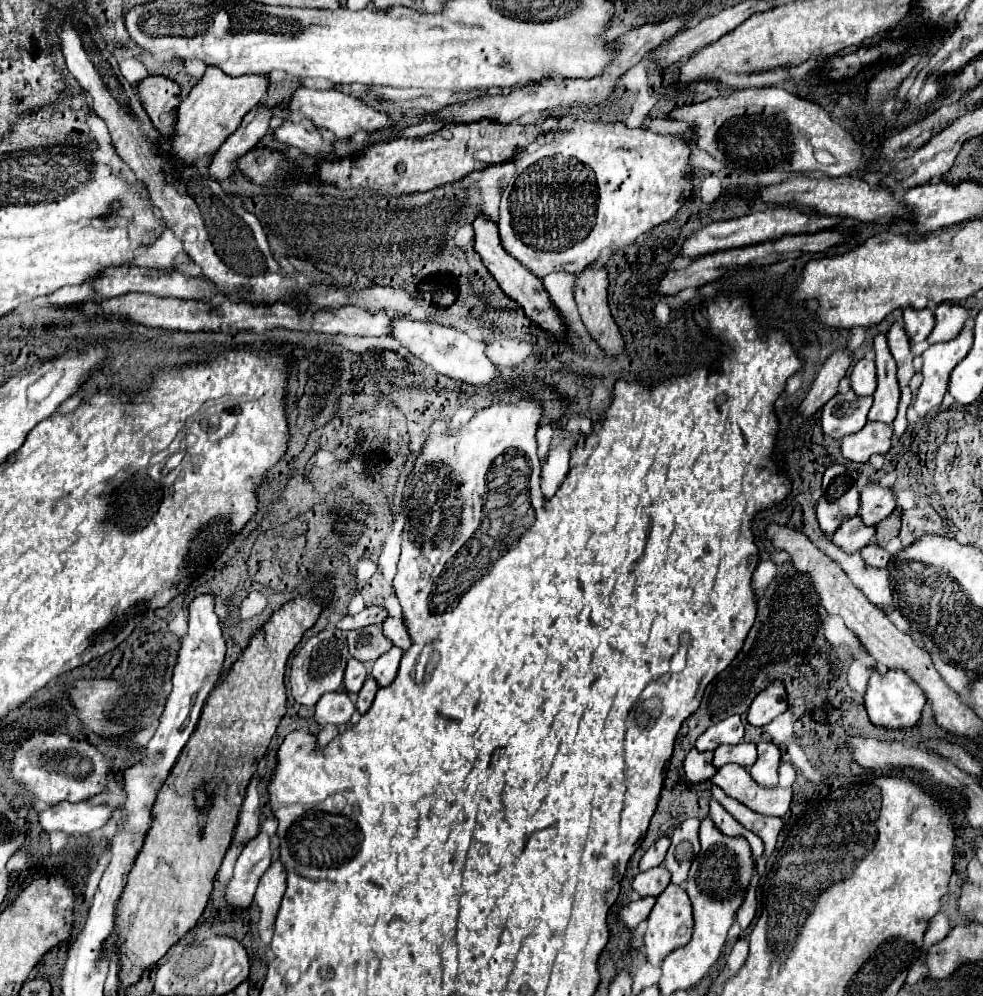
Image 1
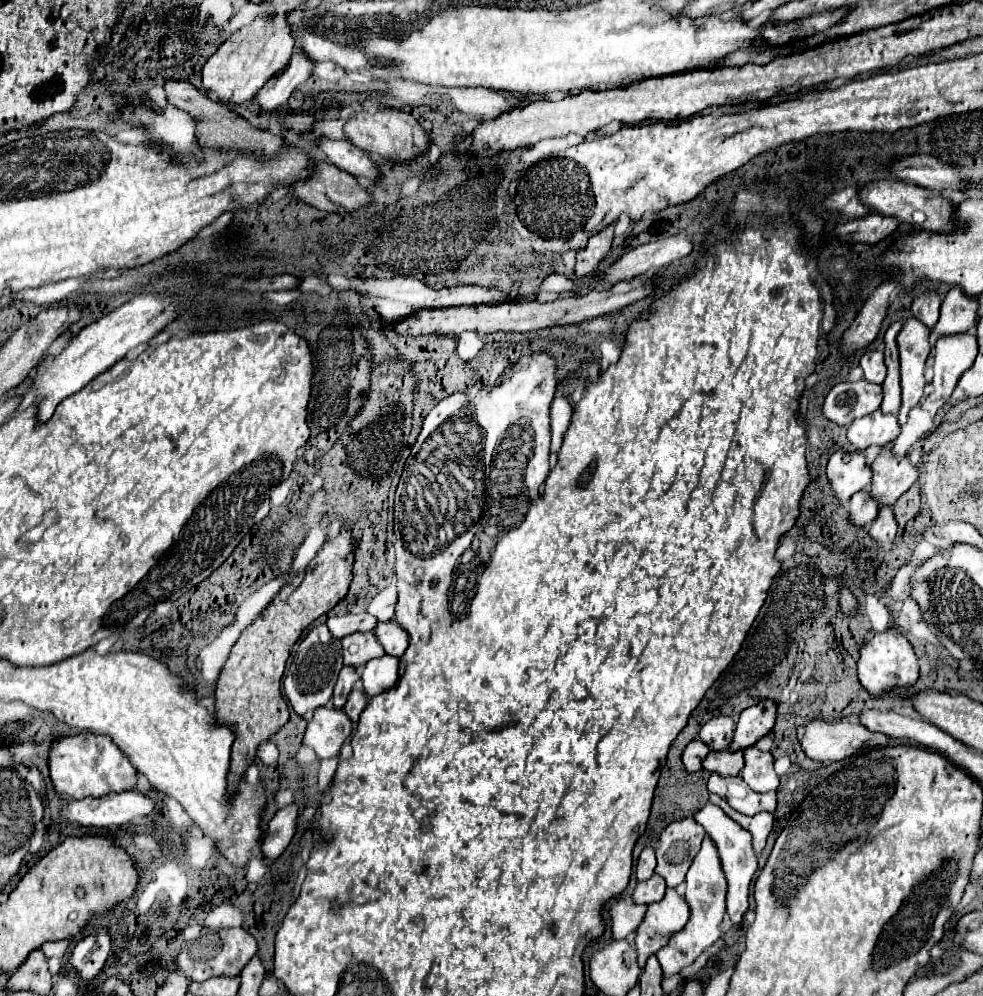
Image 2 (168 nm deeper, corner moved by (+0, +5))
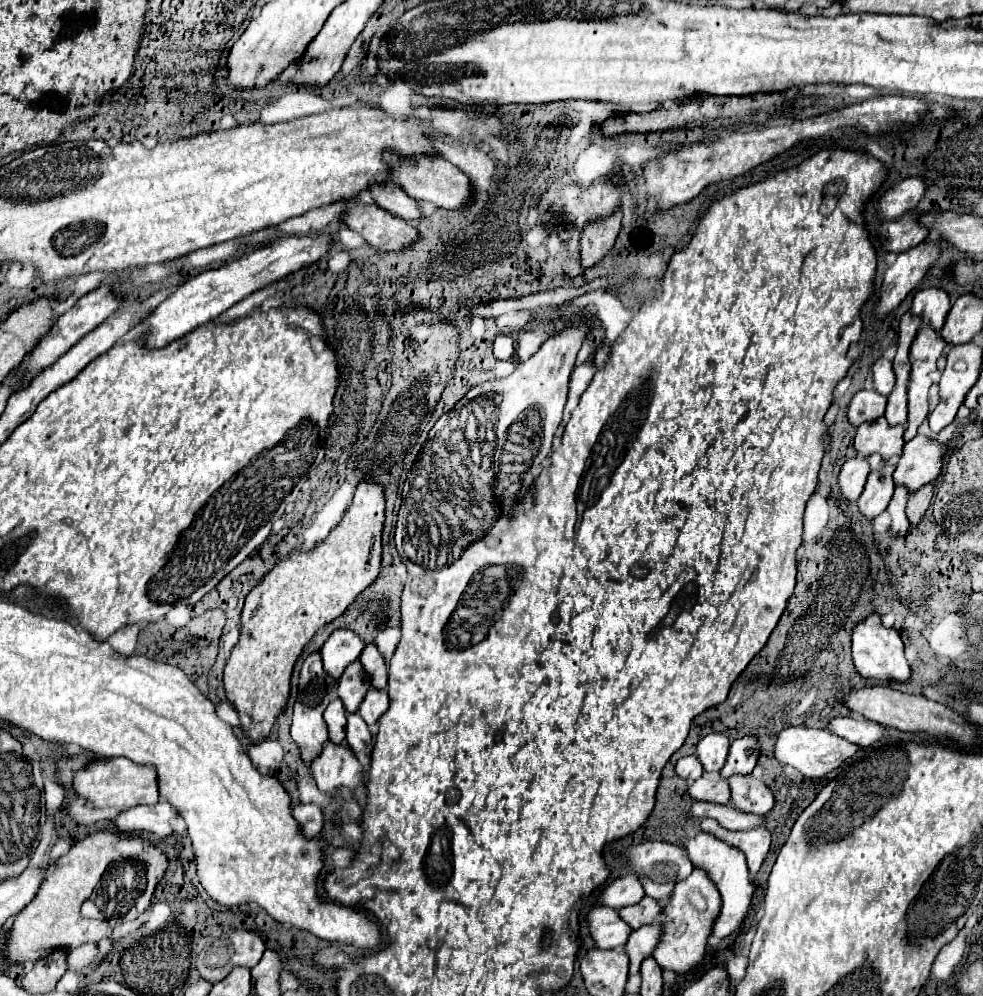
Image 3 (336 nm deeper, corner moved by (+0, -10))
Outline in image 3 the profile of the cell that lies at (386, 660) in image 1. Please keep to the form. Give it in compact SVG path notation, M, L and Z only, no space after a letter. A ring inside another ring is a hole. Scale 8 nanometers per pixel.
M370 688L358 708L360 716L364 718L364 722L368 726L374 726L378 716L382 716L382 712L386 712L388 708L388 694L386 690L378 690L378 688Z

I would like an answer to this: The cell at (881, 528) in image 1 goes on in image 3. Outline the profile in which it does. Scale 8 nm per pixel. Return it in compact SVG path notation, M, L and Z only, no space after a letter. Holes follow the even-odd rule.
M926 484L926 488L920 488L918 492L914 492L914 496L908 498L908 504L906 504L906 516L908 516L908 522L910 526L916 526L922 516L926 514L928 510L928 504L932 500L932 490L934 490L934 484Z

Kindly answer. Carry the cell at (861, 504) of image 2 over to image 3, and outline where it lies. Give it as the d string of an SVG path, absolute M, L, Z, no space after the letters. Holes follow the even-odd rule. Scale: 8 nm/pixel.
M884 466L878 472L870 472L866 488L858 498L858 510L864 518L874 520L886 510L886 504L890 502L894 492L892 472L894 472L894 466Z

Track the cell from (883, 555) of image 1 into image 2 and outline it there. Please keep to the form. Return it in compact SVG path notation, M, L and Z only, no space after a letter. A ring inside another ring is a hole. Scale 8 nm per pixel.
M882 505L880 507L880 513L876 517L876 521L872 523L870 527L870 537L874 541L878 541L880 545L884 547L890 547L894 537L896 537L896 531L898 531L898 523L894 521L894 513L892 513L892 507L888 505Z

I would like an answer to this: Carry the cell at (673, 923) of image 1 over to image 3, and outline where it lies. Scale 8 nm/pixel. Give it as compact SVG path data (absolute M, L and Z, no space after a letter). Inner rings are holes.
M660 922L642 926L630 934L630 940L626 942L626 952L630 958L630 974L640 972L640 964L648 956L654 954L660 938L662 938L662 924Z

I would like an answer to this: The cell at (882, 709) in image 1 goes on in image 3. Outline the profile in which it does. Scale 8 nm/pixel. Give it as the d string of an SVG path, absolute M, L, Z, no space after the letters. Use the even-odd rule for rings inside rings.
M876 614L860 622L852 632L852 658L858 674L868 680L896 680L906 682L912 676L912 670L904 658L904 644L900 634L894 628L884 628Z

